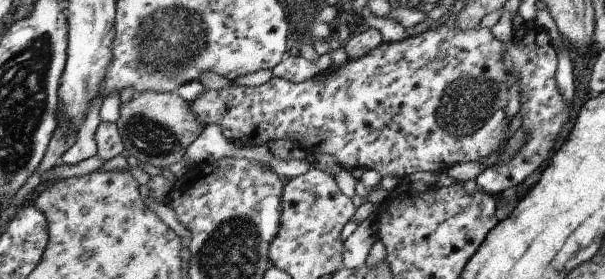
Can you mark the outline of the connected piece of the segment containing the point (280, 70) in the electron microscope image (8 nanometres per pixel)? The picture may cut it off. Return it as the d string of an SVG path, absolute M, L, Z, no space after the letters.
M328 54L322 55L312 63L304 56L290 56L285 58L273 69L273 76L286 79L290 83L302 83L306 79L312 79L317 74L328 71L331 68L331 59Z

